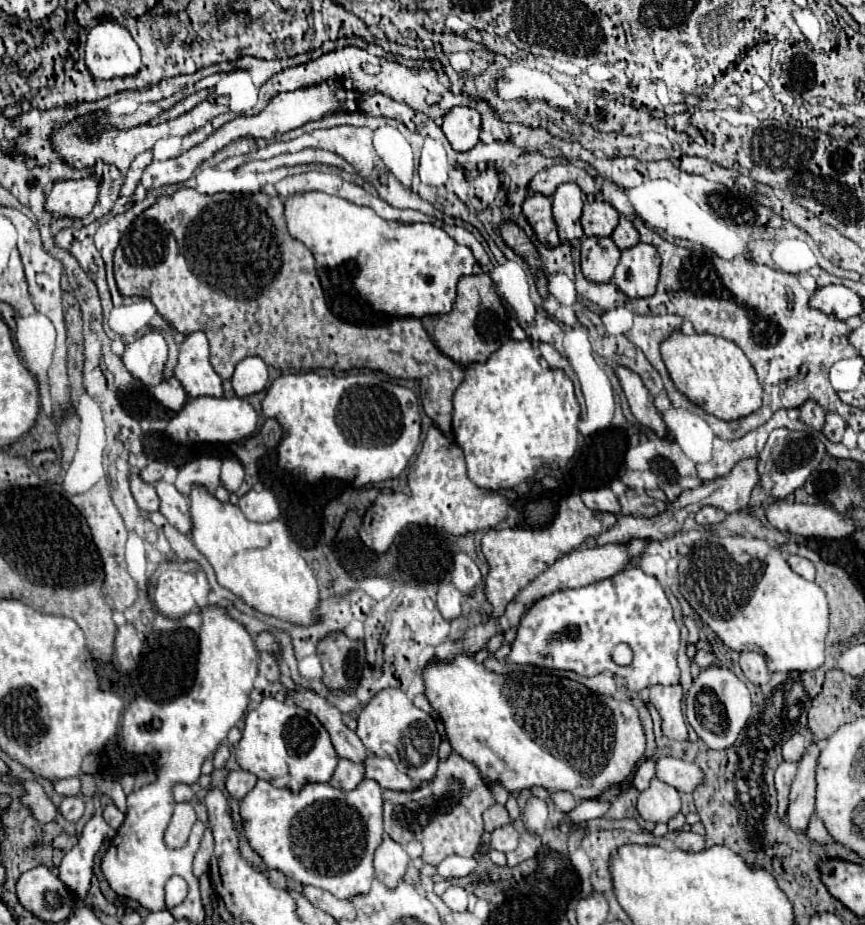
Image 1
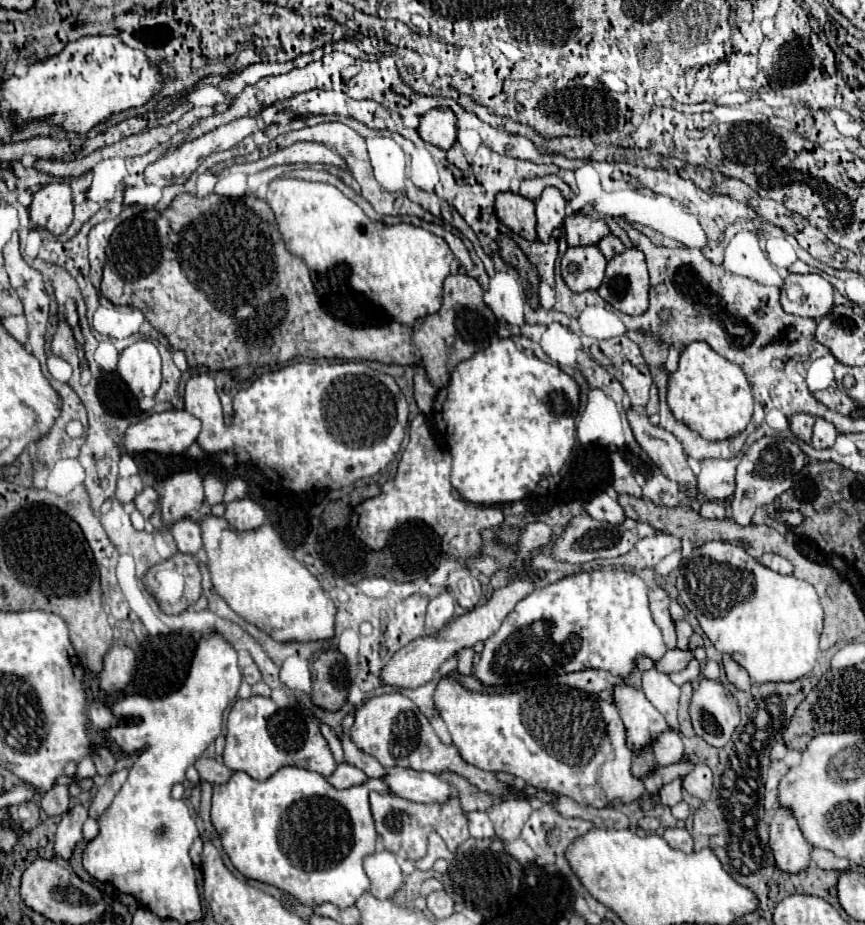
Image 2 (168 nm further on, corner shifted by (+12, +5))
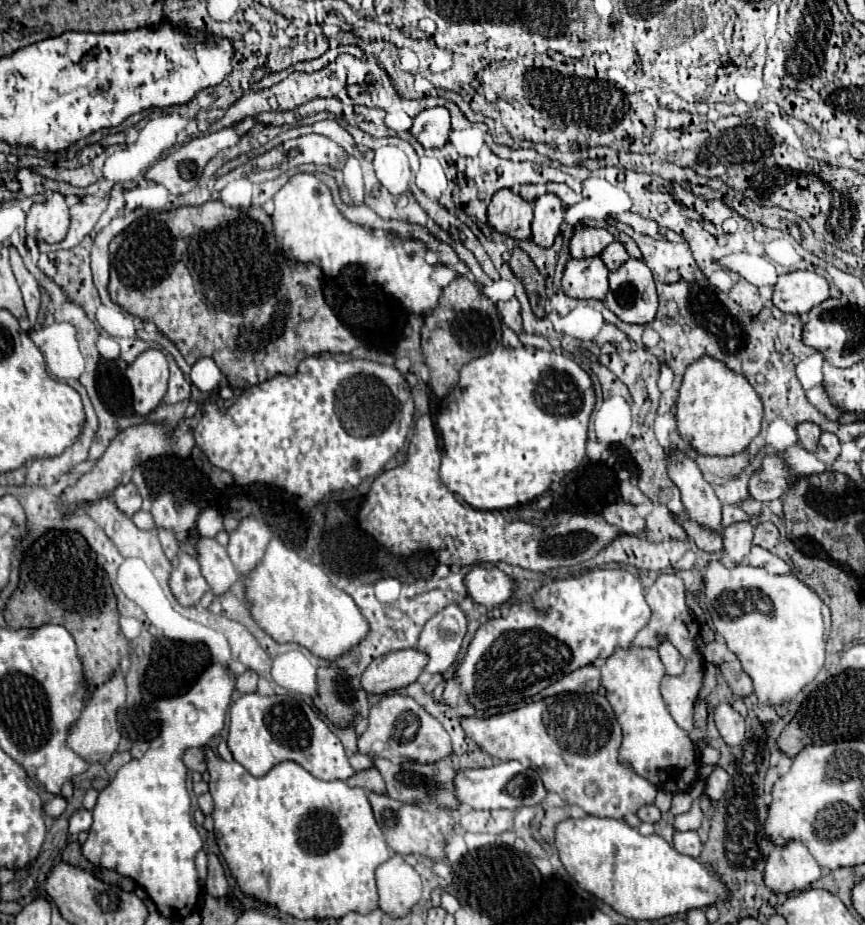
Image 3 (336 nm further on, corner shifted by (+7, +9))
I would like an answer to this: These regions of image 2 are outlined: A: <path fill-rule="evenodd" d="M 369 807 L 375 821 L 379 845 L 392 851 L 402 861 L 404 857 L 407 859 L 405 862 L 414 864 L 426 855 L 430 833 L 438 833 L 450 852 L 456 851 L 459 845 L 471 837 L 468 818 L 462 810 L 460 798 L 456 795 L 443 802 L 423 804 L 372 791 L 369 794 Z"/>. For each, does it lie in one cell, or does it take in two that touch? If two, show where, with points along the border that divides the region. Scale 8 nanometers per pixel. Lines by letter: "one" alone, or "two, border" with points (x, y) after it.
A: one

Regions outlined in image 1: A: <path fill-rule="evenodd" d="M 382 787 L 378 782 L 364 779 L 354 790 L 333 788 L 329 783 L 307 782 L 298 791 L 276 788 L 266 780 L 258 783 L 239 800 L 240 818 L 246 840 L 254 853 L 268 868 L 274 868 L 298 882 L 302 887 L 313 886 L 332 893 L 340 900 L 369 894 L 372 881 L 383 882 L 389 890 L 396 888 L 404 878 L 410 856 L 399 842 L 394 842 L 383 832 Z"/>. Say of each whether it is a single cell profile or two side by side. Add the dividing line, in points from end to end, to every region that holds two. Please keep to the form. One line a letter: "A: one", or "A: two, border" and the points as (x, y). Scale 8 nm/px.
A: two, border (384, 833), (372, 857), (375, 878)

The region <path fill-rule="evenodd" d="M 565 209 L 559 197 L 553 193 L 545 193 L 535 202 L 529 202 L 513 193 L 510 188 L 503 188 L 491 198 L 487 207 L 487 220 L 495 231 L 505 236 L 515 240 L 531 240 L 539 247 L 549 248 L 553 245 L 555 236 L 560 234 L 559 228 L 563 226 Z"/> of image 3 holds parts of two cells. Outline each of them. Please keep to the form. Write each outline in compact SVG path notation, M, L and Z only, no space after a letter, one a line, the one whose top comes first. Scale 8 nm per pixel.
M510 188L497 191L487 207L489 225L515 240L530 240L533 204Z
M545 193L540 195L533 204L533 222L531 222L531 234L530 240L539 247L549 248L553 245L553 241L555 240L555 236L560 234L560 226L563 226L563 214L565 213L565 209L563 203L559 200L557 195L553 195L553 193Z

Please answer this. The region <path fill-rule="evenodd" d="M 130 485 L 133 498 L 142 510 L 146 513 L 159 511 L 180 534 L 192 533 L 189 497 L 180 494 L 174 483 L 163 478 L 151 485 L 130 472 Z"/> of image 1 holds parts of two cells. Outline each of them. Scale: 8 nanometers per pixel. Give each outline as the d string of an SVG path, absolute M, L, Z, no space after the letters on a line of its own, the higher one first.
M130 472L130 485L133 498L142 510L157 512L160 507L160 499L157 497L156 487L147 484L138 475Z
M165 478L158 480L153 486L156 487L157 497L160 499L159 512L180 534L189 536L193 527L191 514L189 514L189 497L180 494L174 483Z

